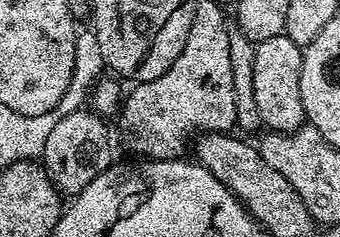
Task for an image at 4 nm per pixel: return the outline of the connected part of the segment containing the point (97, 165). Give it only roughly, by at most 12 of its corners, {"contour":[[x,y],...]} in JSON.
{"contour":[[97,111],[67,113],[40,158],[62,196],[113,166]]}

